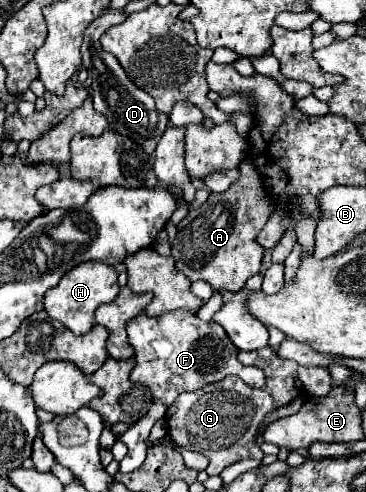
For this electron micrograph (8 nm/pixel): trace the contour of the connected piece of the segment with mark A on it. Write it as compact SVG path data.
M248 158L240 164L240 180L222 194L210 194L208 202L196 210L190 210L178 224L178 234L172 242L172 258L176 268L190 280L204 280L214 290L240 292L246 280L260 272L262 252L256 242L258 232L264 228L272 214L272 204L262 188L260 176Z

